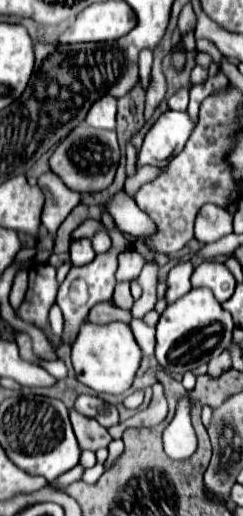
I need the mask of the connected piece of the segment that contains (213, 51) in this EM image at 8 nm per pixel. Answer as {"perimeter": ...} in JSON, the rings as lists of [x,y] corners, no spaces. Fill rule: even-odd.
{"perimeter":[[[197,39],[196,49],[199,52],[207,53],[212,57],[212,60],[220,66],[222,60],[222,54],[218,51],[217,47],[207,39]]]}

